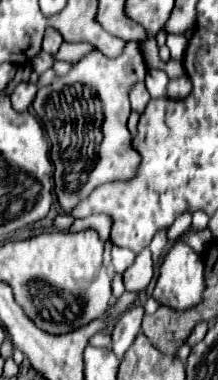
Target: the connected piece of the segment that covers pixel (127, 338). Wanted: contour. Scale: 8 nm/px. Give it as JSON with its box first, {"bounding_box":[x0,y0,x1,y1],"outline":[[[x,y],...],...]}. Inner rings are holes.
{"bounding_box":[111,305,145,359],"outline":[[[135,305],[119,315],[119,319],[113,327],[113,333],[111,333],[113,335],[113,351],[117,353],[119,359],[123,357],[123,353],[131,347],[131,343],[139,335],[143,315],[145,315],[145,311],[141,305]]]}

